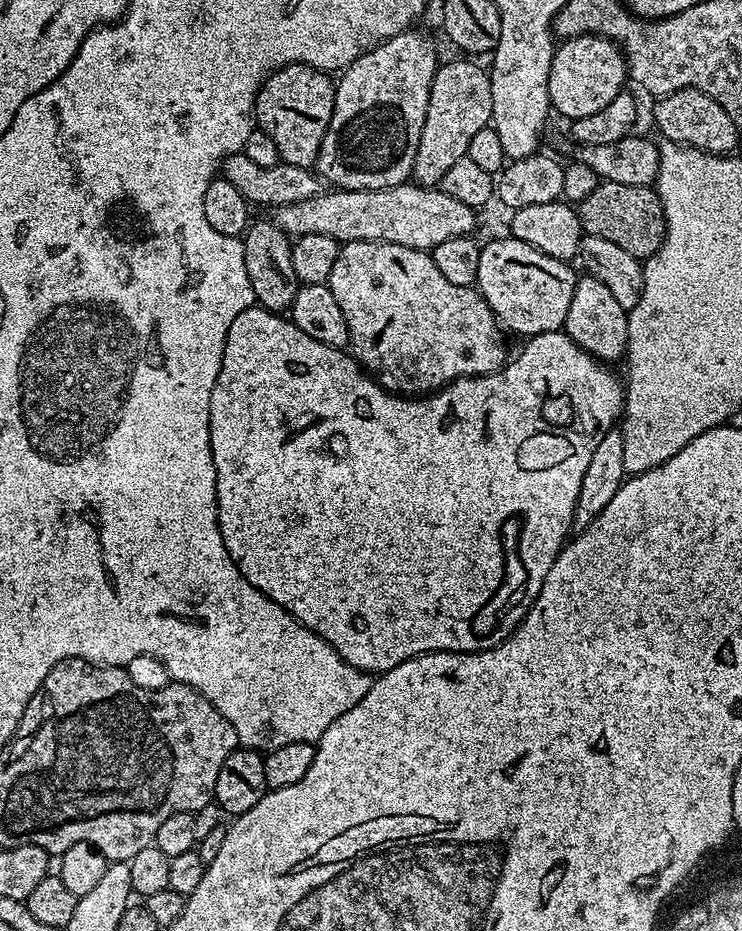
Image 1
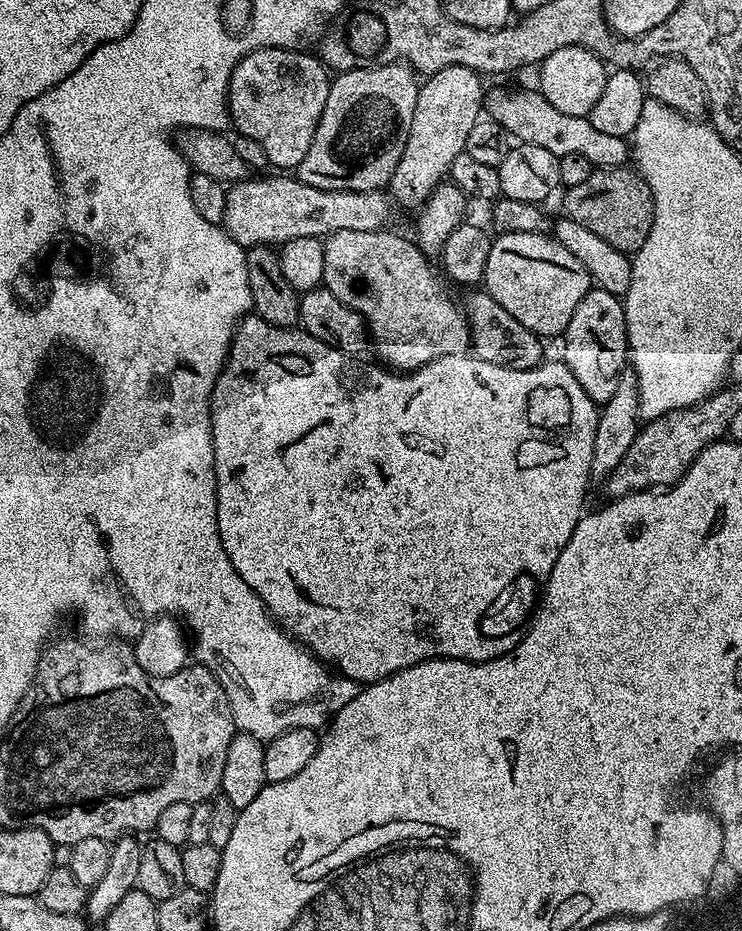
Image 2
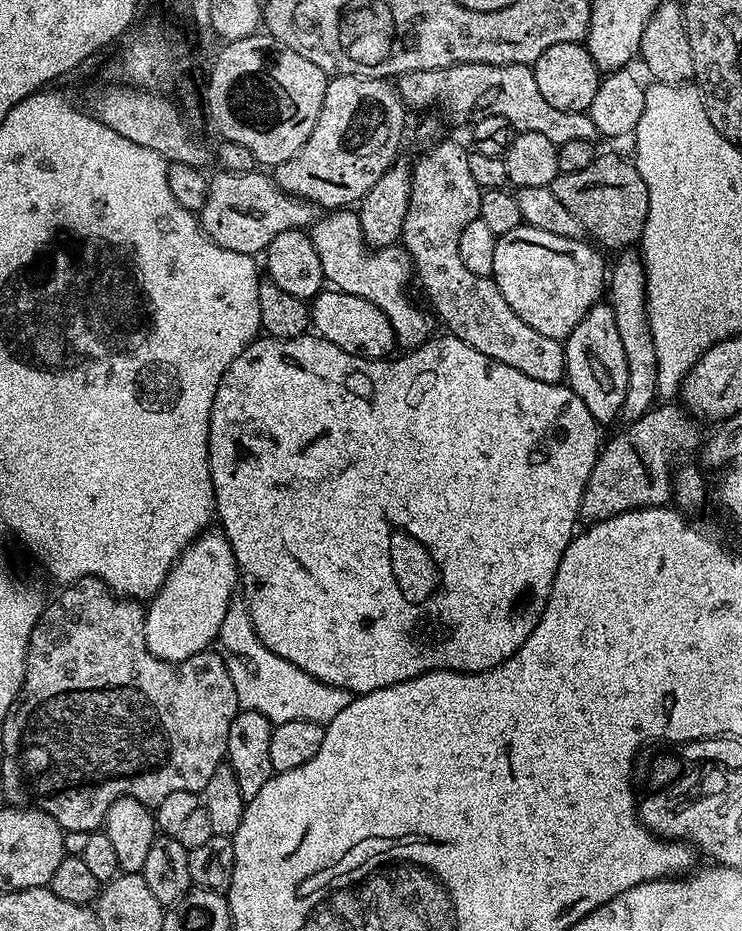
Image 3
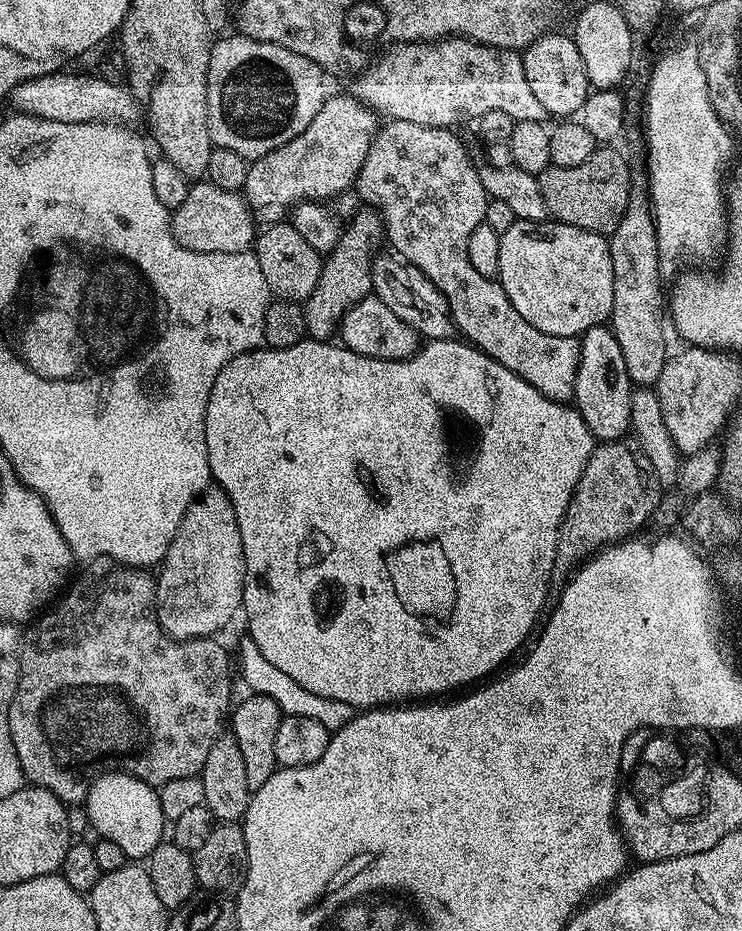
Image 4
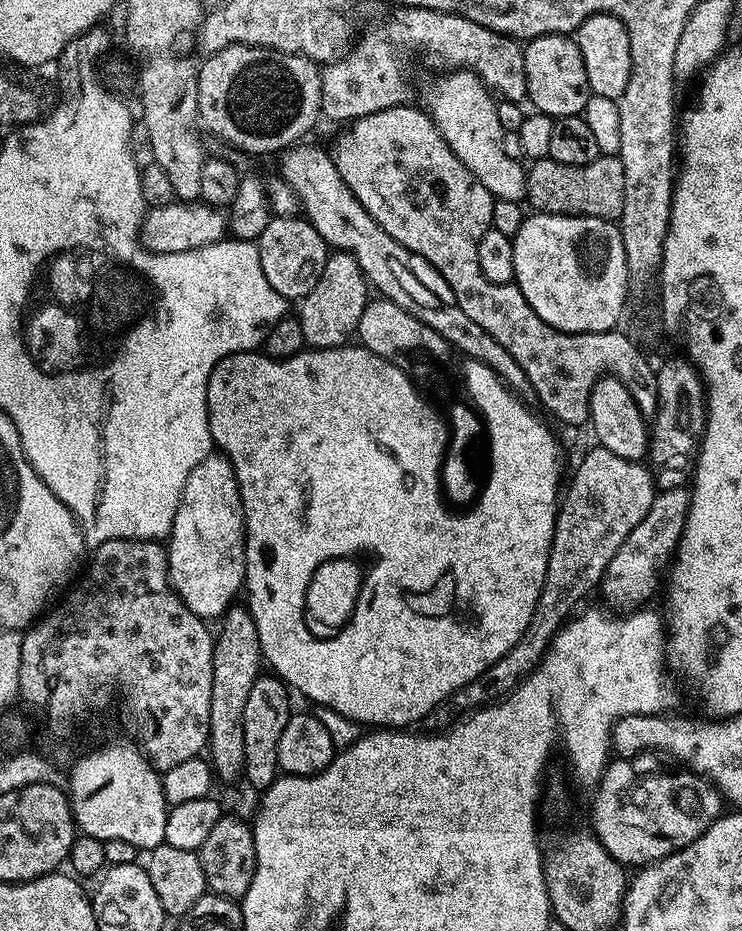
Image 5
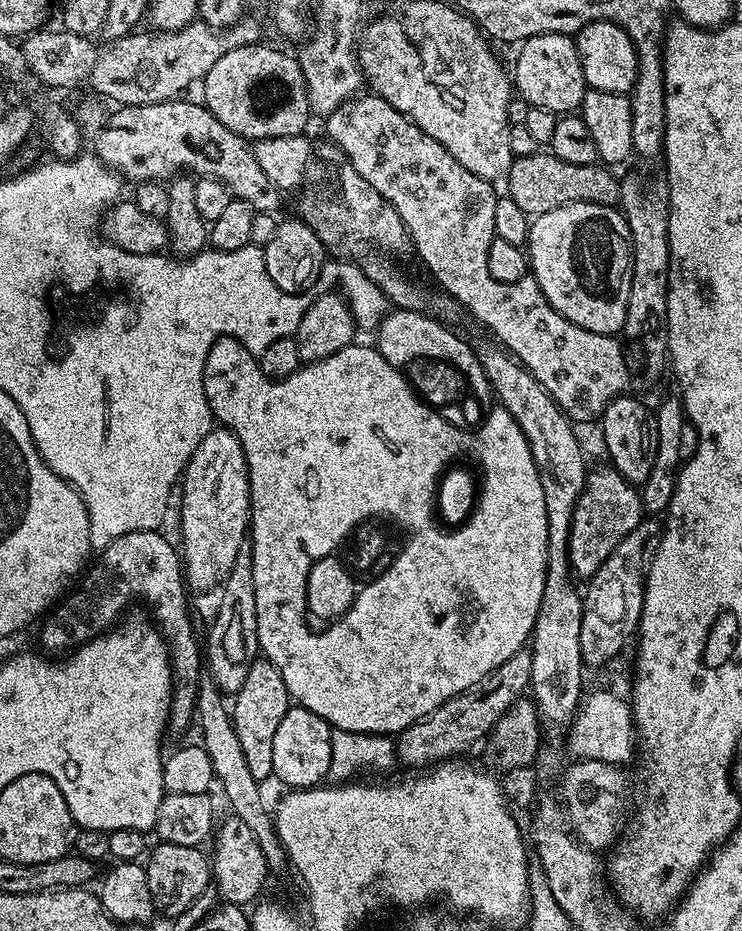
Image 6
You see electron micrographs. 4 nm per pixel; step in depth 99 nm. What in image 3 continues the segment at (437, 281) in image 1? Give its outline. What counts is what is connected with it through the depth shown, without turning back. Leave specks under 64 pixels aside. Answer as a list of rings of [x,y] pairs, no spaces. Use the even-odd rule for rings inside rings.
[[[351,207],[328,210],[312,225],[310,235],[318,262],[322,262],[325,281],[335,291],[366,298],[386,314],[396,332],[396,343],[401,349],[411,350],[433,335],[433,317],[423,312],[408,297],[408,283],[413,283],[414,269],[408,251],[403,246],[370,248],[364,240],[359,215]]]

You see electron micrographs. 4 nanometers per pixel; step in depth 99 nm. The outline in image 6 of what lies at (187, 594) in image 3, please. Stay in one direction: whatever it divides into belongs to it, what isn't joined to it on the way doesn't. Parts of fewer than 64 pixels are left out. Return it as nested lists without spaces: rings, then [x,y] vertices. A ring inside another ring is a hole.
[[[214,426],[206,434],[206,438],[202,438],[202,442],[198,442],[198,450],[194,450],[194,454],[190,458],[190,462],[182,473],[182,488],[184,484],[184,493],[180,496],[180,536],[184,539],[184,548],[182,544],[182,567],[184,569],[186,584],[193,593],[208,592],[212,587],[219,585],[228,575],[231,567],[234,566],[234,560],[238,555],[239,547],[245,542],[250,532],[250,490],[248,489],[248,467],[246,466],[246,458],[242,446],[238,442],[238,438],[229,428],[223,426]]]

